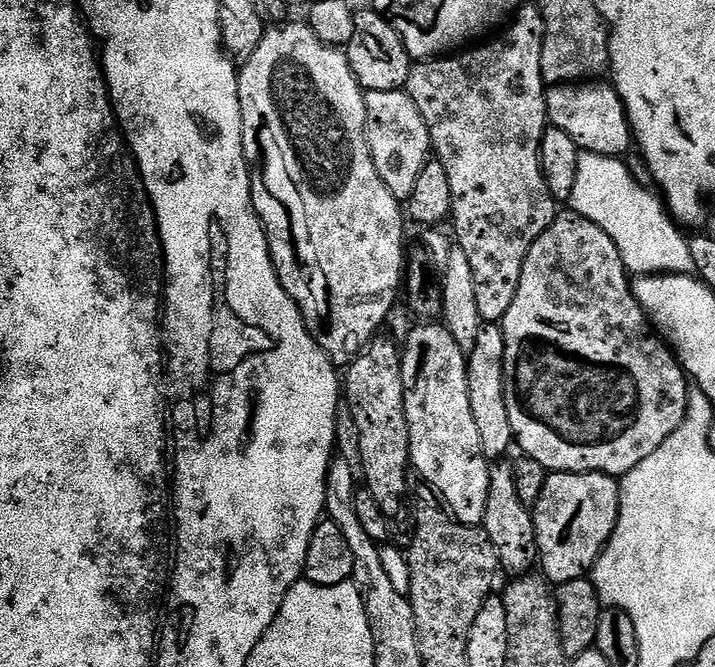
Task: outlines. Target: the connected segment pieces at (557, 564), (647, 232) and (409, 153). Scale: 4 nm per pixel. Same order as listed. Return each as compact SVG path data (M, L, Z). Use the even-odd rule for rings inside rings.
M549 472L546 486L542 486L542 498L538 498L532 512L532 521L536 527L538 568L544 579L553 586L585 579L614 534L619 513L620 485L617 477L601 472Z
M581 151L576 158L570 208L582 214L582 218L590 218L594 226L602 226L602 230L614 238L614 246L618 246L618 254L622 254L622 262L633 277L657 274L687 276L695 273L689 237L680 233L683 231L672 219L663 199L652 188L643 188L634 182L623 159Z
M407 91L399 92L365 92L364 105L366 106L366 135L368 138L368 149L374 158L374 166L386 182L390 194L394 194L397 200L407 201L410 190L418 183L418 174L422 174L422 166L426 166L432 152L432 139L428 133L426 122L414 106L414 102L408 97Z

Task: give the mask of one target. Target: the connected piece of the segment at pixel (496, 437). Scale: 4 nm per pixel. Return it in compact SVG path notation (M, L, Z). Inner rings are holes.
M481 323L478 338L474 342L474 350L467 353L468 389L470 390L470 410L474 414L474 422L478 425L478 438L482 442L482 450L489 461L496 462L513 447L510 414L506 410L506 394L504 393L504 359L506 358L506 342L504 330L500 324Z

